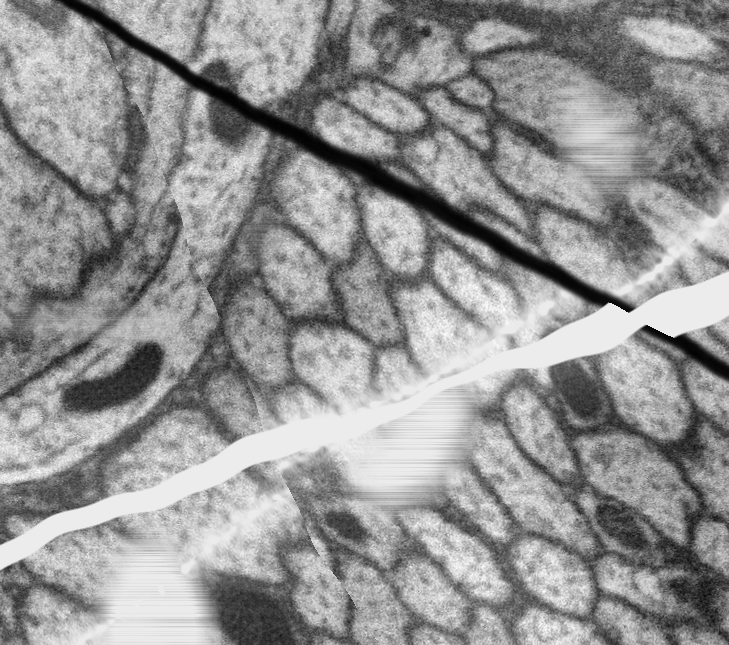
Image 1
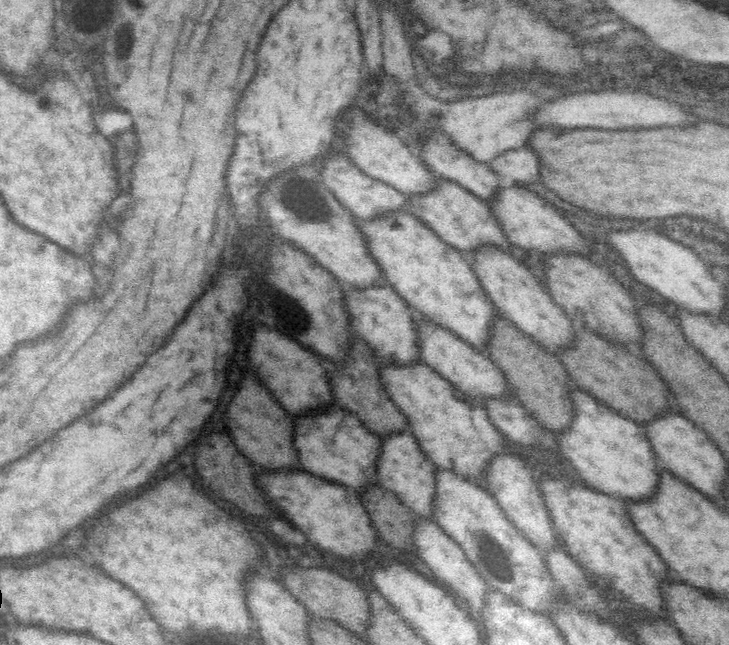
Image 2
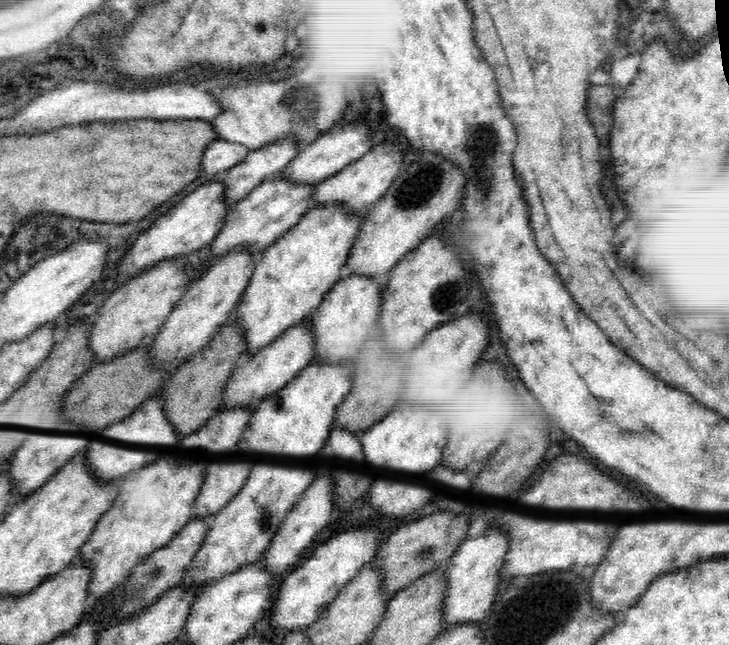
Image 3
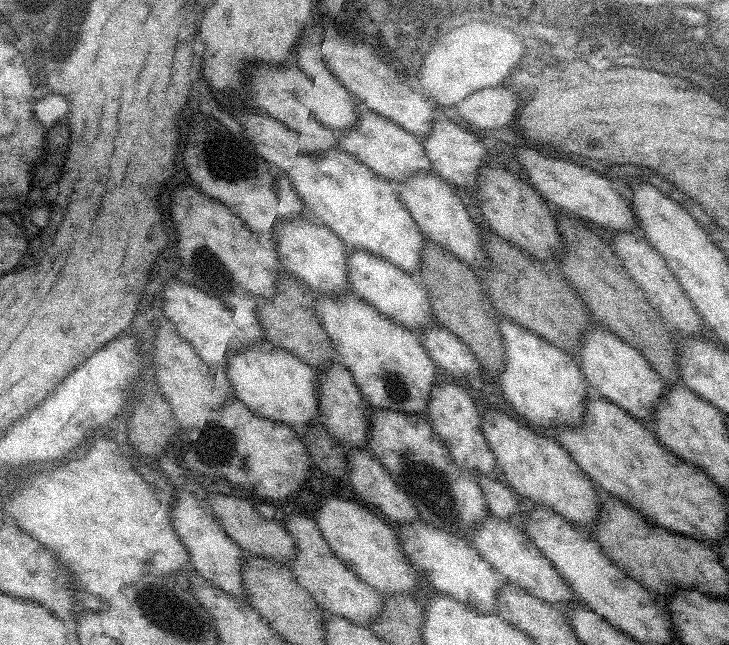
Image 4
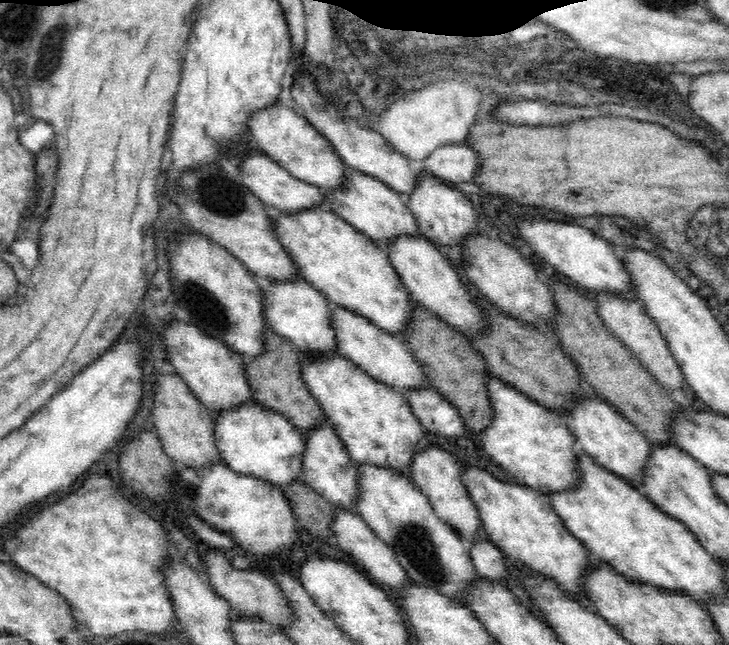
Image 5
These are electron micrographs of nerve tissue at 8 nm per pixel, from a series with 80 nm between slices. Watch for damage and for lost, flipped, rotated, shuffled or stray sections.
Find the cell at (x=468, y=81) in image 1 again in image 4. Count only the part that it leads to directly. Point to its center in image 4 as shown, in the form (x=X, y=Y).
(x=487, y=109)

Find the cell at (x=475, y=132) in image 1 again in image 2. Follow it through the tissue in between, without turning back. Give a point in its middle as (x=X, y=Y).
(x=445, y=161)

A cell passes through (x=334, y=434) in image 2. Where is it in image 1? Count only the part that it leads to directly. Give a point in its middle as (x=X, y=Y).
(x=335, y=361)

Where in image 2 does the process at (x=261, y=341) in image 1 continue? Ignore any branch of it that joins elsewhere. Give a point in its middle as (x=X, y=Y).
(x=262, y=431)

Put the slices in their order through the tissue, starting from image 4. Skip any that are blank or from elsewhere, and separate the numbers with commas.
4, 5, 2, 3, 1

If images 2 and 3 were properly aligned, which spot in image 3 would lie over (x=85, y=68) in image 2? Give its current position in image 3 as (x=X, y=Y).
(x=643, y=21)

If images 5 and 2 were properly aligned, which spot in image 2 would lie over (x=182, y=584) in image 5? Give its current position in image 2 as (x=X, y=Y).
(x=245, y=576)

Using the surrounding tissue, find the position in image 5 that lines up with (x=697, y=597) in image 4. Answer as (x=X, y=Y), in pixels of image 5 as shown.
(x=673, y=644)

